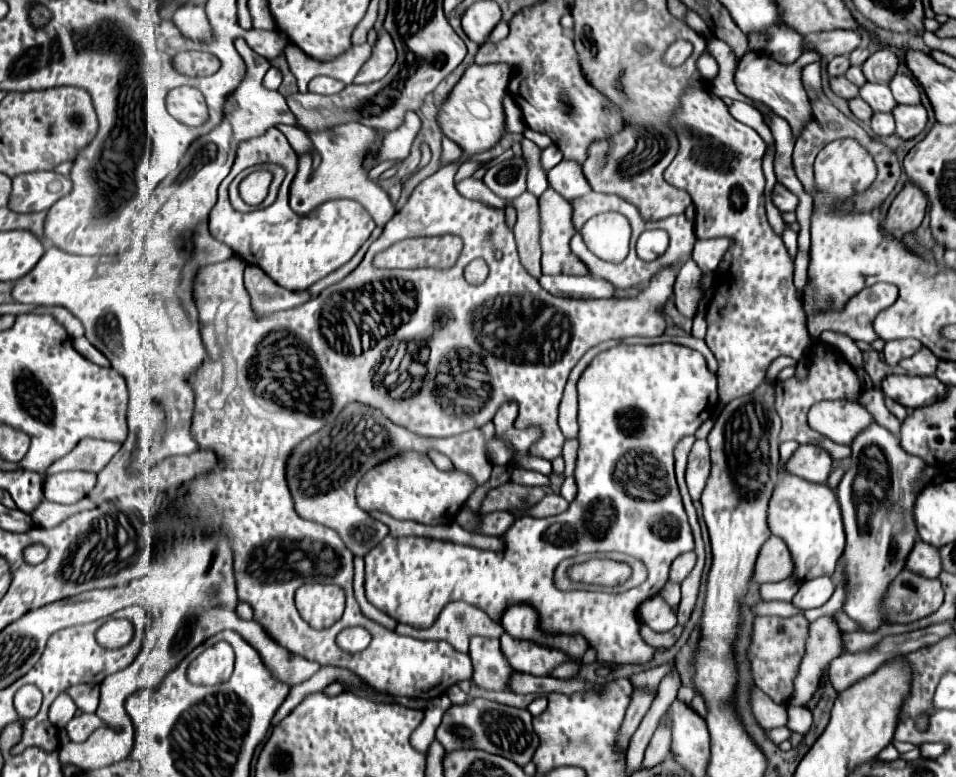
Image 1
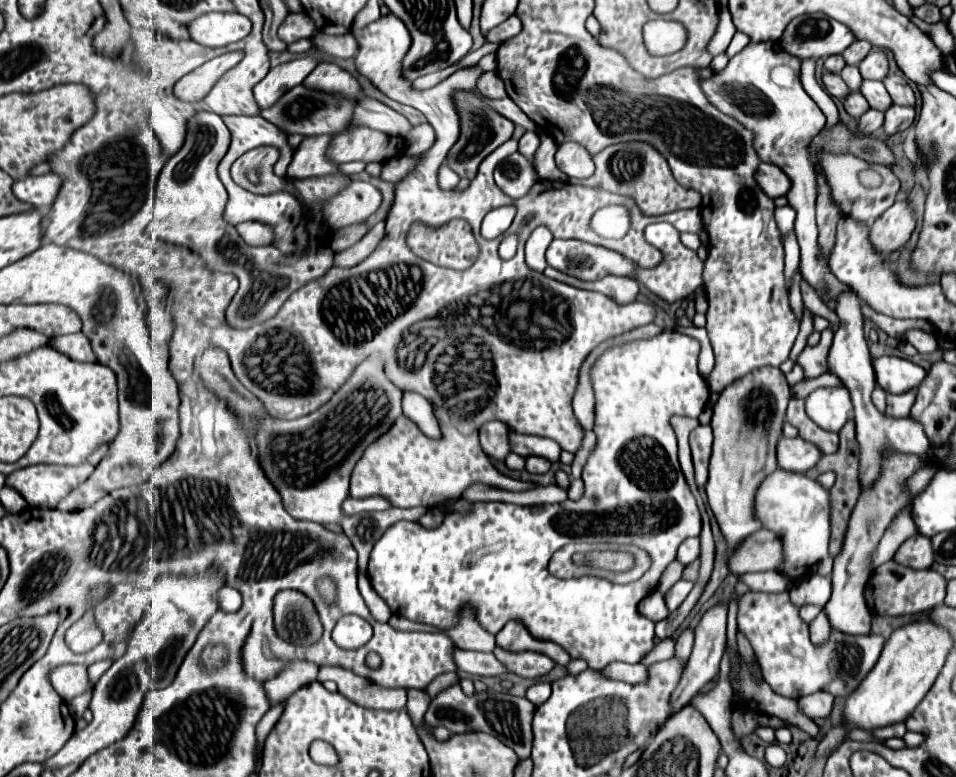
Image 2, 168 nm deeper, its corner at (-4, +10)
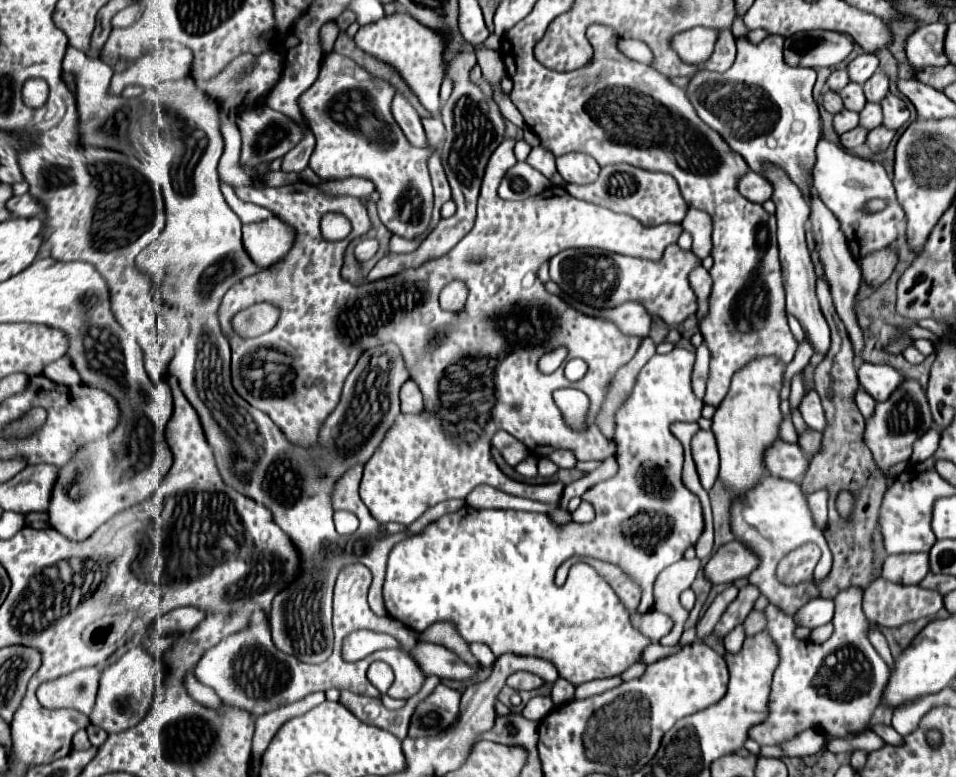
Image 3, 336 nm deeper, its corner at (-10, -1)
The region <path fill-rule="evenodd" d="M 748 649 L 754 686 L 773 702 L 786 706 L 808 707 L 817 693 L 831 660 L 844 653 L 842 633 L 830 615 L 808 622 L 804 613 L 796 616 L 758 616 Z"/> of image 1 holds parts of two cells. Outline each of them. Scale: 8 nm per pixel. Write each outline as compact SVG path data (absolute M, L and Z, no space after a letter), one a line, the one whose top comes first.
M804 613L796 616L758 616L753 626L752 641L748 649L754 686L761 689L773 702L788 705L791 691L794 690L793 679L801 663L809 623Z
M830 615L816 618L809 623L808 634L806 634L804 653L799 664L797 675L793 679L794 690L791 691L787 706L808 707L813 695L817 693L819 685L823 680L823 675L827 672L831 660L844 653L844 643L842 633L839 631L837 623Z

